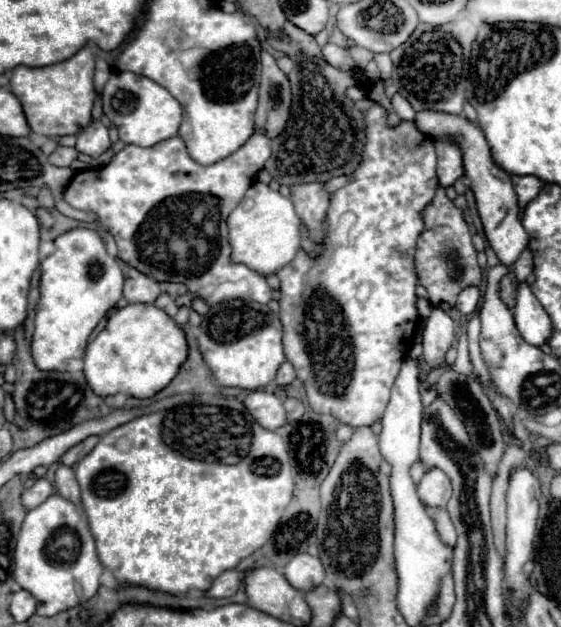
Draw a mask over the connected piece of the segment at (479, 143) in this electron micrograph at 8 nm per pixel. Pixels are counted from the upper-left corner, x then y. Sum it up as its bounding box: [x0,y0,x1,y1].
[415,111,527,265]

